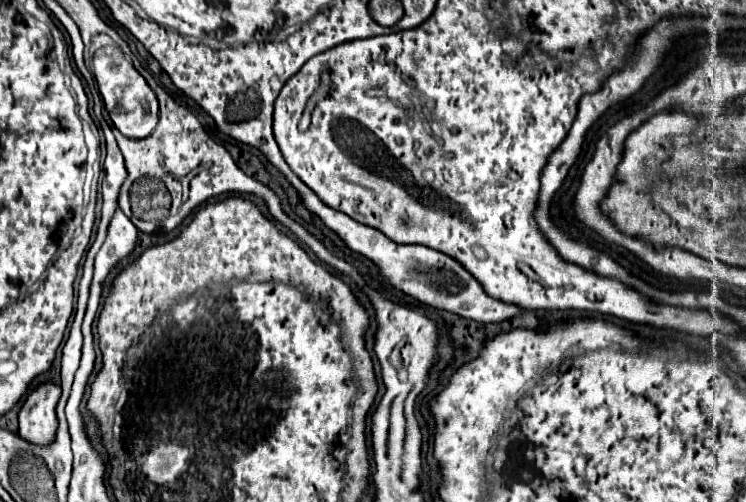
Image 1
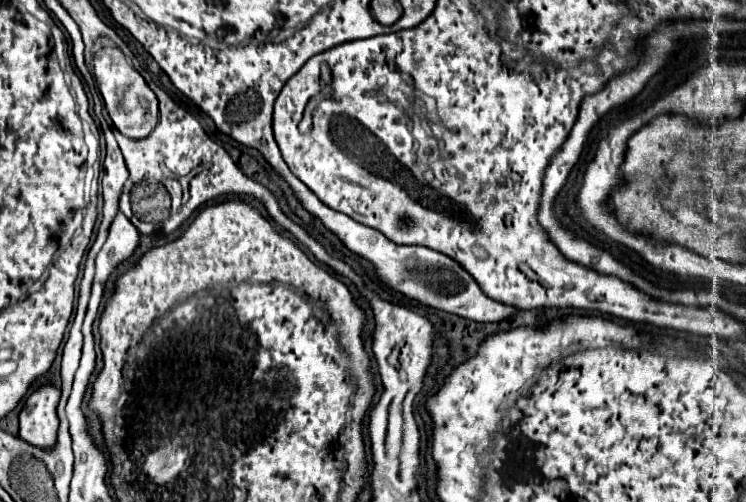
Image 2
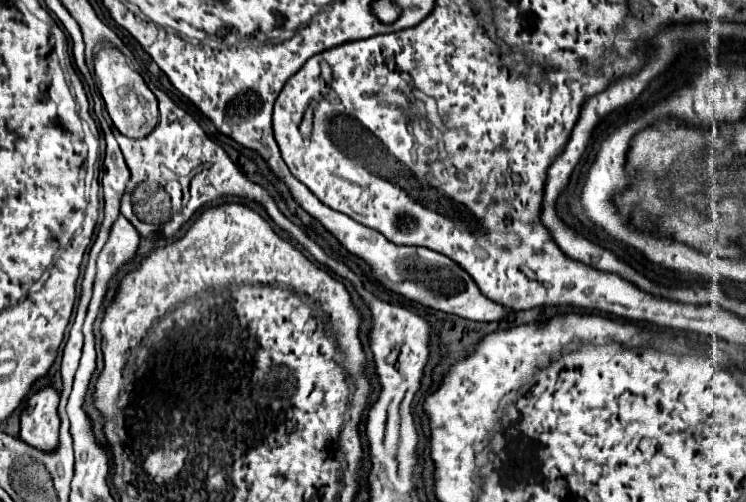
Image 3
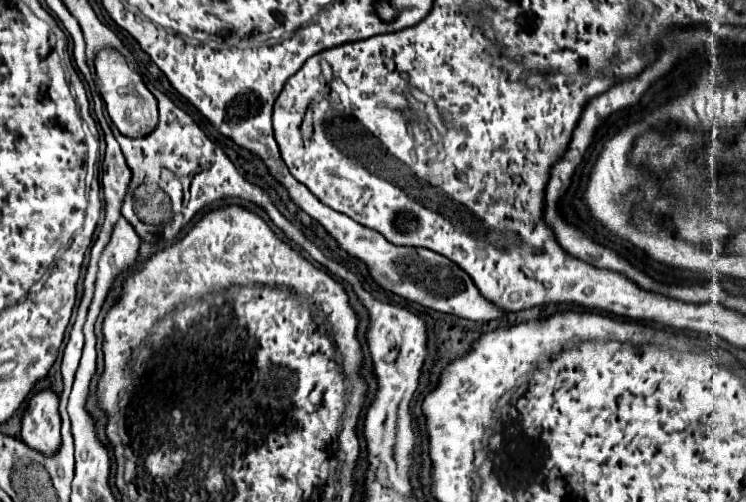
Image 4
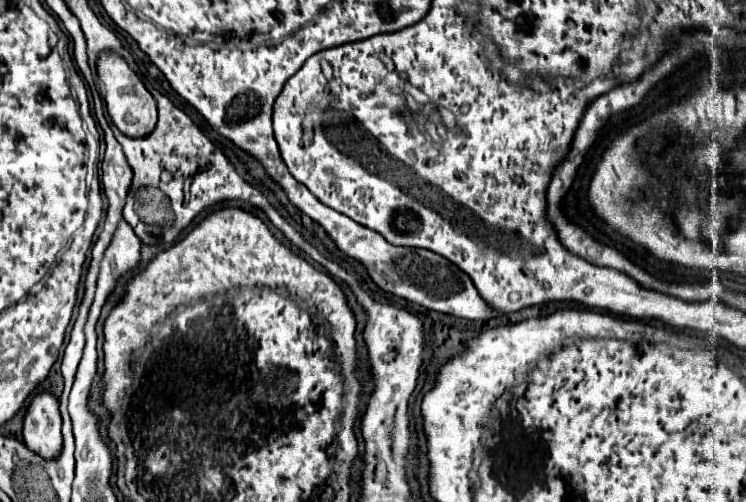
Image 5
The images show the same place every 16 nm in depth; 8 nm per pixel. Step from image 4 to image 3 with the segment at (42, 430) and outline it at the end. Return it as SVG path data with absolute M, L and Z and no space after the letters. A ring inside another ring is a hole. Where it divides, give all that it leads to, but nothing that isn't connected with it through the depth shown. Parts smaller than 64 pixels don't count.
M44 386L38 392L34 392L26 408L20 414L20 438L26 440L26 444L32 444L40 450L52 450L58 444L58 400L60 392L52 386Z

